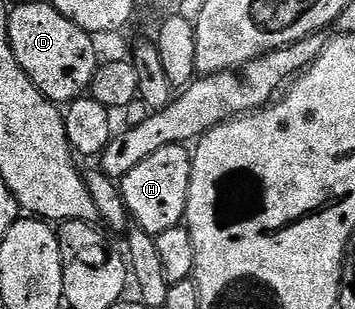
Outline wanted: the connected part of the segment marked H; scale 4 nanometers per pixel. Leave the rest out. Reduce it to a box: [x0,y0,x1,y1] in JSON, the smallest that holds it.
[119,145,192,238]

